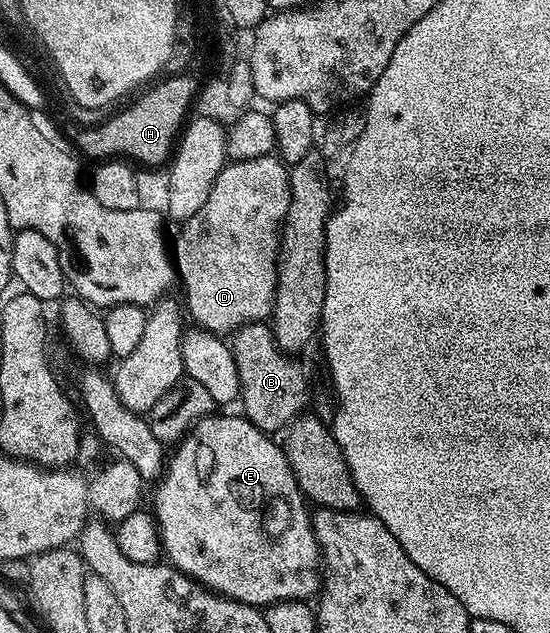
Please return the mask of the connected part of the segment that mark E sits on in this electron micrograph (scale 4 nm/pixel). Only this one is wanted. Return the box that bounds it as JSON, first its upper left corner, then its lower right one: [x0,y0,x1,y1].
[153,414,321,606]

